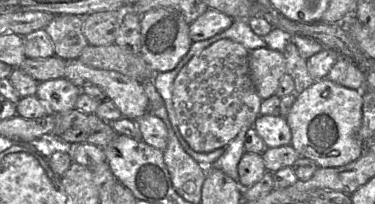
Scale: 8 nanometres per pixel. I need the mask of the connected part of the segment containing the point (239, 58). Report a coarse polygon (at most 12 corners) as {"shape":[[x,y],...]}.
{"shape":[[221,39],[173,82],[180,133],[209,153],[253,126],[250,50]]}

